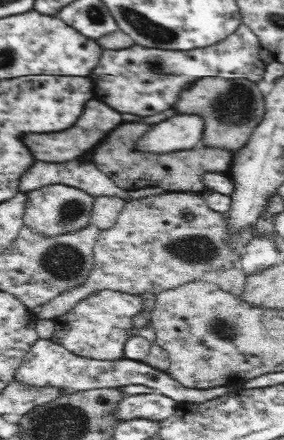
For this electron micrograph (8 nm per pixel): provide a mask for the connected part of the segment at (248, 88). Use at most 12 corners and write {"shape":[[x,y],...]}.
{"shape":[[198,79],[174,103],[206,148],[236,155],[265,114],[247,79]]}

